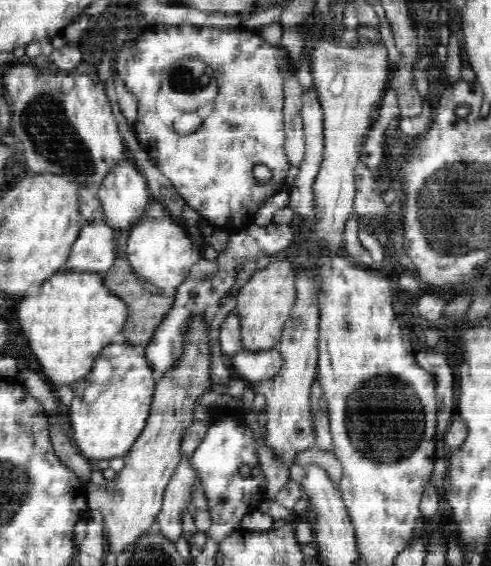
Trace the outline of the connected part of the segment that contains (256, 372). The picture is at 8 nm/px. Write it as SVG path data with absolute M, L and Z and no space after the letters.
M278 349L242 350L230 359L230 366L235 370L234 378L253 386L275 377L281 365L282 354Z

